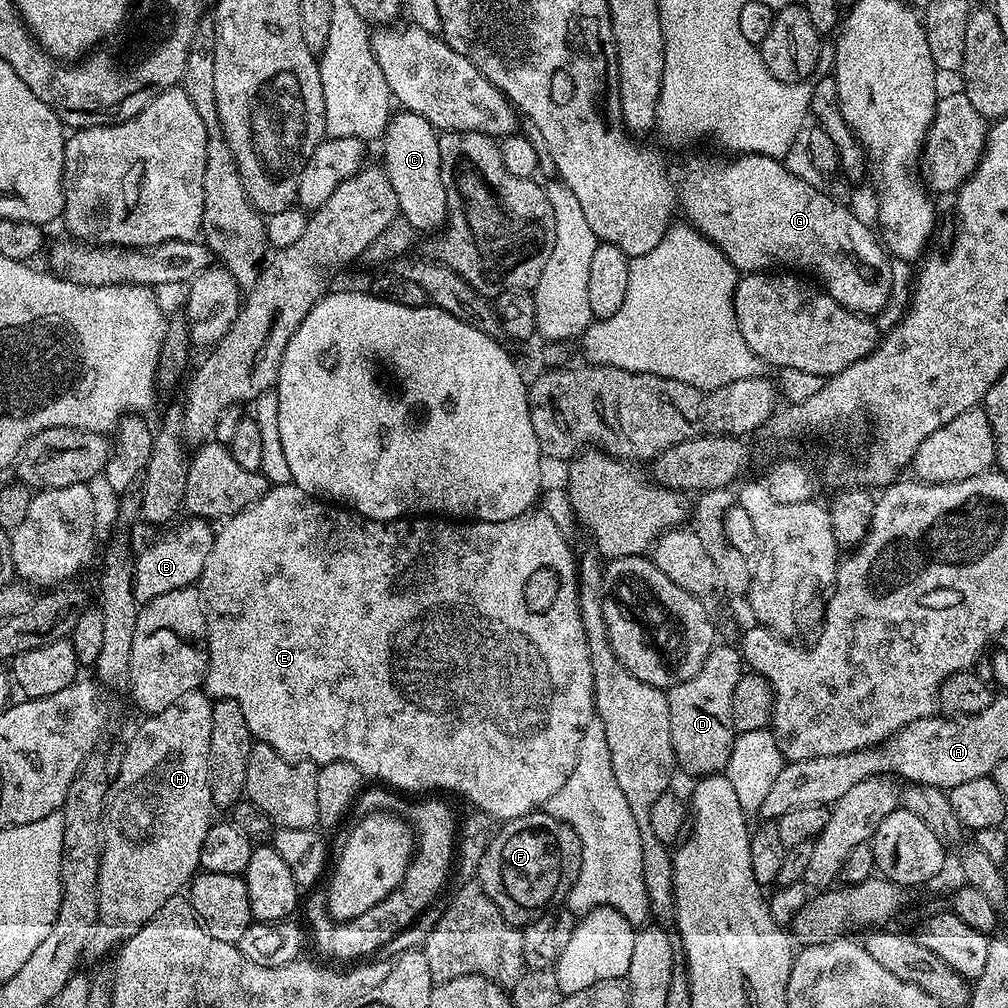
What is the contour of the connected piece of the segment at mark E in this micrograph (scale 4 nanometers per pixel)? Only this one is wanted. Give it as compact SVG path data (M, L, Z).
M291 483L291 484L277 484L277 485L275 485L275 486L272 486L272 487L269 487L269 490L268 490L268 493L267 493L267 494L265 494L265 496L264 496L264 497L262 497L262 498L261 498L261 499L260 499L260 500L259 500L259 501L258 501L258 502L254 502L254 503L253 503L253 504L252 504L252 505L251 505L251 506L250 506L250 507L249 507L249 508L247 508L247 509L246 509L246 510L242 510L242 511L241 511L241 512L239 512L239 513L238 513L238 514L234 514L234 515L233 515L233 516L229 516L229 517L227 517L227 519L225 519L225 520L224 520L224 521L223 521L223 523L221 523L221 524L220 524L220 525L219 525L219 528L218 528L218 531L217 531L217 532L216 532L216 541L215 541L215 542L214 542L214 546L213 546L213 547L212 547L212 549L211 549L211 550L210 550L210 558L206 558L206 566L205 566L205 567L204 567L204 569L203 569L203 570L202 570L202 574L201 574L201 575L200 575L200 578L199 578L199 581L198 581L198 587L199 587L199 589L200 589L200 596L201 596L201 598L202 598L202 599L203 599L203 600L204 600L204 613L205 613L205 614L206 614L206 618L207 618L207 619L208 619L208 673L207 673L207 674L206 674L206 678L205 678L205 679L204 679L204 682L203 682L203 685L202 685L202 688L203 688L203 691L205 691L205 692L207 692L207 693L208 693L208 695L209 695L209 697L212 697L212 698L215 698L215 699L216 699L216 700L233 700L233 701L234 701L234 702L238 702L238 706L242 706L242 714L246 714L246 726L250 726L250 730L251 730L251 731L252 731L252 735L253 735L253 737L255 737L255 739L256 739L256 740L257 740L257 741L259 741L259 743L262 743L262 744L265 744L265 745L266 745L266 746L270 746L270 747L271 747L271 748L273 748L273 749L274 749L274 750L278 750L278 754L282 754L282 755L283 755L283 756L284 756L284 757L285 757L285 758L287 758L287 759L288 759L288 760L291 760L291 761L293 761L293 762L299 762L299 761L302 761L302 760L308 760L308 761L309 761L309 762L311 762L311 763L312 763L312 764L314 764L314 765L317 765L317 766L319 766L319 765L321 765L321 764L329 764L329 763L330 763L330 762L334 762L334 761L335 761L335 760L341 760L341 761L342 761L342 762L350 762L350 766L358 766L358 770L359 770L359 771L360 771L360 772L361 772L361 774L363 774L363 775L364 775L364 777L366 777L366 778L367 778L367 779L368 779L368 780L369 780L369 781L372 781L372 782L379 782L379 783L380 783L380 784L381 784L381 785L384 785L384 786L387 786L387 787L388 787L388 788L389 788L389 789L392 789L392 790L395 790L395 788L401 788L401 790L402 790L402 791L404 791L404 792L424 792L424 793L420 793L420 794L432 794L432 793L435 793L435 792L432 792L432 791L434 791L434 790L435 790L435 788L437 788L437 790L438 790L438 791L440 791L440 792L453 792L453 794L454 794L454 795L456 795L456 796L461 796L461 798L462 798L462 799L464 799L464 800L469 800L469 802L470 802L470 803L472 803L472 804L473 804L473 805L472 805L472 806L471 806L471 807L472 807L472 808L473 808L473 809L475 809L475 811L478 811L478 812L485 812L485 814L486 814L486 815L490 815L490 816L492 816L492 817L495 817L495 818L496 818L496 820L498 820L498 821L500 821L500 822L507 822L507 821L509 821L509 820L513 820L513 819L514 819L514 818L518 818L518 817L519 817L519 816L527 816L527 815L528 815L528 813L529 813L529 812L535 812L535 811L537 811L537 810L540 810L540 809L543 809L543 807L544 807L544 803L546 803L546 801L548 801L548 800L549 800L549 799L550 799L550 798L554 798L554 794L558 794L558 790L562 790L562 786L566 786L566 782L567 782L567 781L568 781L568 779L569 779L569 778L570 778L570 774L571 774L571 773L572 773L572 771L573 771L573 770L574 770L574 766L575 766L575 765L576 765L576 763L577 763L577 762L578 762L578 746L579 746L579 745L580 745L580 743L581 743L581 742L582 742L582 736L583 736L583 734L584 734L584 731L585 731L585 730L586 730L586 728L587 728L587 726L588 726L588 724L591 724L591 723L593 723L593 720L594 720L594 709L595 709L595 706L596 706L596 699L595 699L595 698L594 698L594 674L593 674L593 673L592 673L592 667L591 667L591 666L590 666L590 650L589 650L589 649L588 649L588 639L587 639L587 638L586 638L586 634L585 634L585 633L584 633L584 627L583 627L583 626L582 626L582 618L581 618L581 617L580 617L580 601L579 601L579 599L578 599L578 560L577 560L577 557L576 557L576 556L575 556L575 555L574 555L574 556L573 556L573 557L572 557L572 548L571 548L571 546L570 546L570 545L568 545L568 540L567 540L567 538L566 538L566 537L564 537L564 536L563 536L563 534L562 534L562 533L560 533L560 528L559 528L559 526L558 526L558 525L556 525L556 524L555 524L555 522L554 522L554 521L552 521L552 520L551 520L551 518L550 518L550 517L548 517L548 516L547 516L547 514L546 514L546 513L544 513L544 512L536 512L536 511L537 511L537 510L529 510L529 511L527 511L527 512L523 512L523 514L522 514L522 515L521 515L521 516L519 516L519 517L518 517L518 518L510 518L510 519L509 519L509 520L503 520L503 521L502 521L502 522L486 522L486 521L485 521L485 520L474 520L474 521L471 521L471 522L449 522L449 521L448 521L448 520L447 520L447 519L444 519L444 518L405 518L405 519L402 519L402 520L368 520L368 519L366 519L366 518L365 518L365 516L359 516L359 514L358 514L358 513L356 513L356 512L354 512L354 511L351 511L351 510L349 510L349 509L347 509L347 508L345 508L345 507L343 507L343 506L340 506L340 507L336 507L336 506L333 506L333 505L332 505L332 504L331 504L331 503L328 503L328 502L325 502L325 501L323 501L323 500L321 500L321 499L319 499L319 498L317 498L317 497L314 497L314 496L307 496L307 494L306 494L306 493L305 493L305 492L303 492L303 491L302 491L302 490L301 490L301 489L300 489L300 487L299 487L299 486L298 486L298 485L297 485L297 484L293 484L293 483Z

